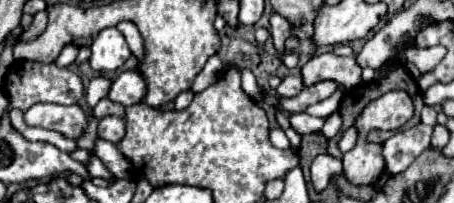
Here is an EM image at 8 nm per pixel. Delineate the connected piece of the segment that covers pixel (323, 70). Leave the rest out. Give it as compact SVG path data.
M332 52L312 56L302 66L302 80L304 86L312 86L322 80L336 80L346 90L356 88L362 84L362 68L356 64L354 56L336 56Z

